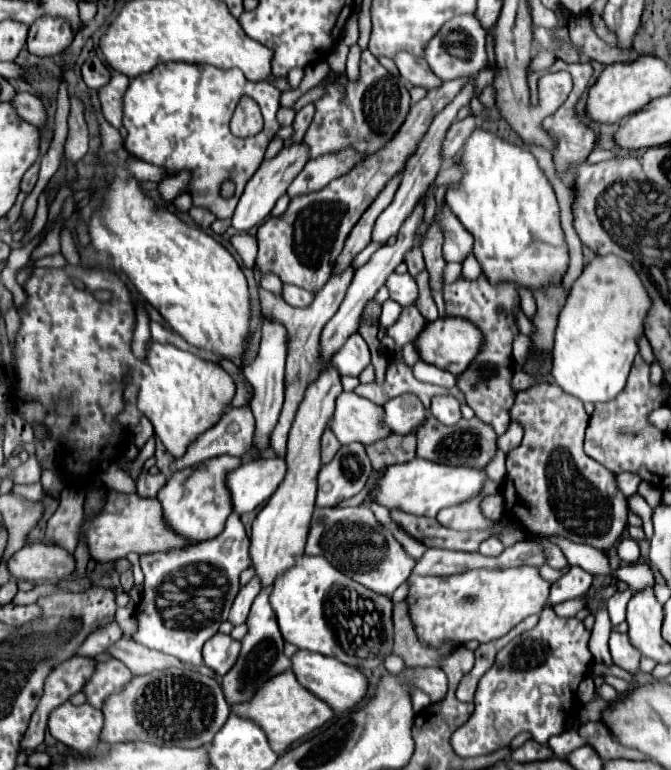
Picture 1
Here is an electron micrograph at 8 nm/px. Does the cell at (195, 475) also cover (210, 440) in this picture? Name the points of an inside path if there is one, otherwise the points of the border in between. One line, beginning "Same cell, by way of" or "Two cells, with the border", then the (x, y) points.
Two cells, with the border (173, 472), (190, 466), (197, 466), (210, 458), (226, 454), (244, 458)

